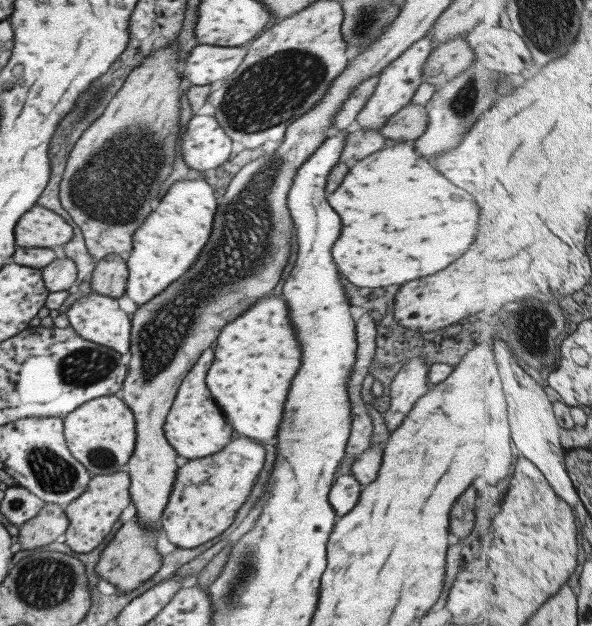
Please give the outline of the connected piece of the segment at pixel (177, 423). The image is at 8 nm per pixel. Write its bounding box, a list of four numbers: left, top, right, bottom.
[164,349,232,459]

